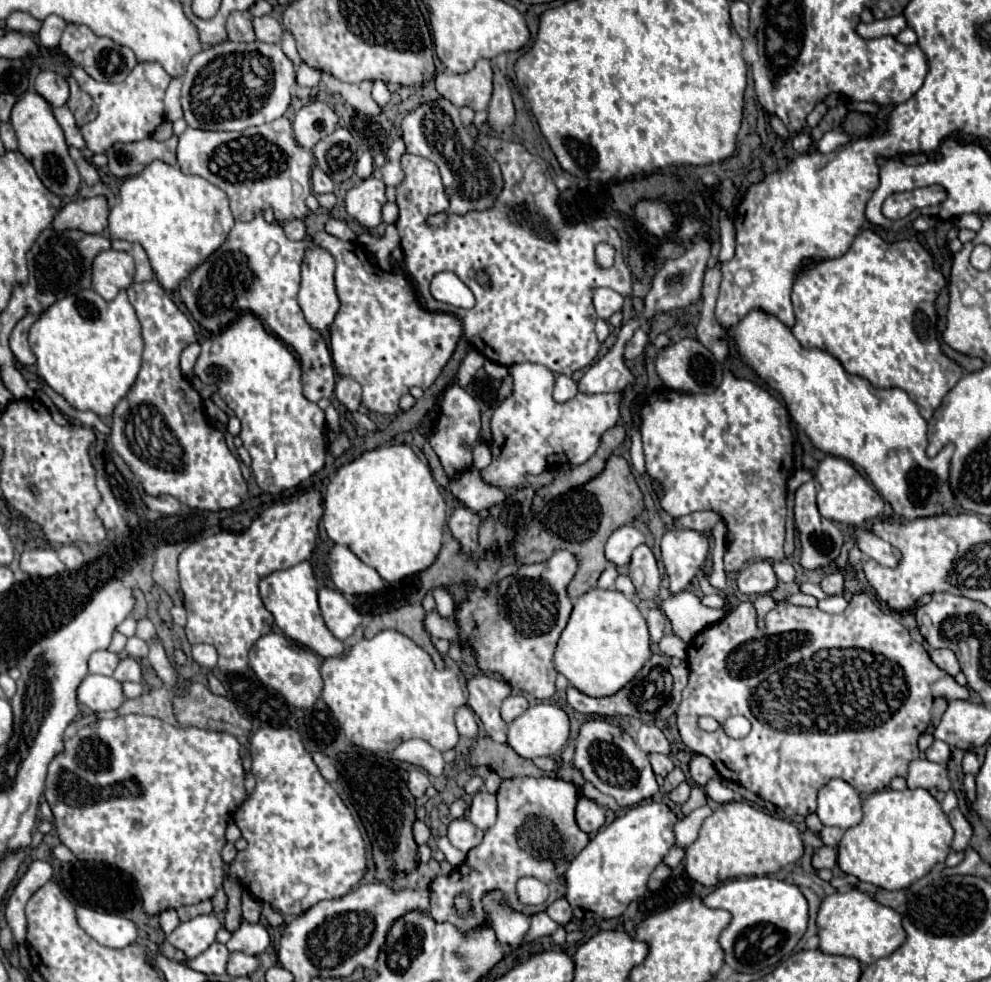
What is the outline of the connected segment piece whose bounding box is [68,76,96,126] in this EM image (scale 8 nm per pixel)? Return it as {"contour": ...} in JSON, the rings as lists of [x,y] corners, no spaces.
{"contour":[[[70,76],[68,78],[70,84],[70,98],[68,98],[68,108],[72,110],[78,126],[90,122],[96,118],[96,106],[90,98],[90,94],[86,94],[84,90],[80,90],[80,86],[76,84],[76,80]]]}

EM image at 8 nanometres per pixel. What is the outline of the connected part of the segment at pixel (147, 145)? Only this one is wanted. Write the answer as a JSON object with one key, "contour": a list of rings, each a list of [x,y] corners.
{"contour":[[[172,136],[170,140],[164,142],[158,142],[154,138],[144,138],[130,144],[118,142],[110,150],[106,150],[108,170],[118,178],[126,178],[138,174],[148,162],[156,158],[168,164],[176,164],[176,144],[178,144],[178,136]]]}

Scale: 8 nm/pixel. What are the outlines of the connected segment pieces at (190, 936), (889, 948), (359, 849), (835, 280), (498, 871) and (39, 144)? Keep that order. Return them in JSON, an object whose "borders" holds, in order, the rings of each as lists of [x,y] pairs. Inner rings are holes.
{"borders":[[[[206,914],[182,922],[172,934],[168,934],[166,940],[174,948],[182,950],[188,960],[192,960],[216,940],[218,930],[220,930],[220,920],[214,914]]],[[[860,890],[834,892],[826,896],[818,912],[818,936],[820,950],[826,954],[854,956],[862,964],[872,964],[878,958],[890,956],[906,940],[906,930],[902,930],[902,916],[890,906],[882,906],[878,900]]],[[[270,724],[262,726],[250,738],[250,758],[256,788],[250,800],[236,812],[236,826],[246,838],[248,848],[238,852],[238,862],[232,864],[244,866],[244,876],[240,880],[246,884],[250,894],[260,902],[268,902],[282,914],[302,914],[320,900],[334,900],[348,894],[366,870],[364,840],[342,798],[330,782],[322,778],[298,730]]],[[[860,230],[846,254],[828,260],[802,260],[792,288],[796,316],[792,334],[806,348],[830,352],[850,374],[870,380],[876,388],[904,390],[918,406],[922,418],[930,420],[944,396],[964,376],[964,370],[942,354],[940,342],[936,338],[938,316],[934,300],[944,286],[944,276],[934,270],[932,256],[920,246],[920,242],[886,242],[874,230]]],[[[510,778],[502,780],[498,792],[498,820],[492,828],[486,830],[484,840],[480,846],[468,852],[468,858],[462,866],[458,866],[456,876],[440,876],[430,884],[430,914],[436,922],[452,922],[462,930],[470,930],[478,924],[484,924],[484,912],[480,908],[480,898],[488,890],[502,890],[506,896],[506,902],[510,908],[524,912],[524,914],[536,914],[548,908],[548,904],[542,906],[528,906],[522,904],[516,894],[516,882],[522,876],[534,876],[540,882],[548,884],[550,888],[550,904],[556,898],[562,898],[566,894],[566,866],[588,846],[590,836],[582,832],[576,824],[576,802],[578,802],[578,790],[572,782],[560,780],[560,778]],[[458,894],[466,894],[470,898],[470,914],[458,916],[458,910],[454,906],[454,898]]],[[[28,90],[14,104],[10,122],[14,126],[14,132],[16,132],[16,138],[20,144],[20,152],[32,162],[32,166],[36,168],[36,174],[44,182],[44,186],[50,188],[60,198],[74,196],[80,186],[80,174],[78,174],[74,160],[68,154],[68,144],[64,142],[62,128],[58,126],[58,120],[52,114],[52,106],[38,92]]]]}

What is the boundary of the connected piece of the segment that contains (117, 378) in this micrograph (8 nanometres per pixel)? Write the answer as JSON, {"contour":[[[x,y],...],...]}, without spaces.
{"contour":[[[92,288],[70,294],[44,310],[30,328],[30,348],[36,354],[38,376],[76,410],[92,410],[100,418],[112,414],[140,372],[140,324],[126,290],[106,302]]]}

